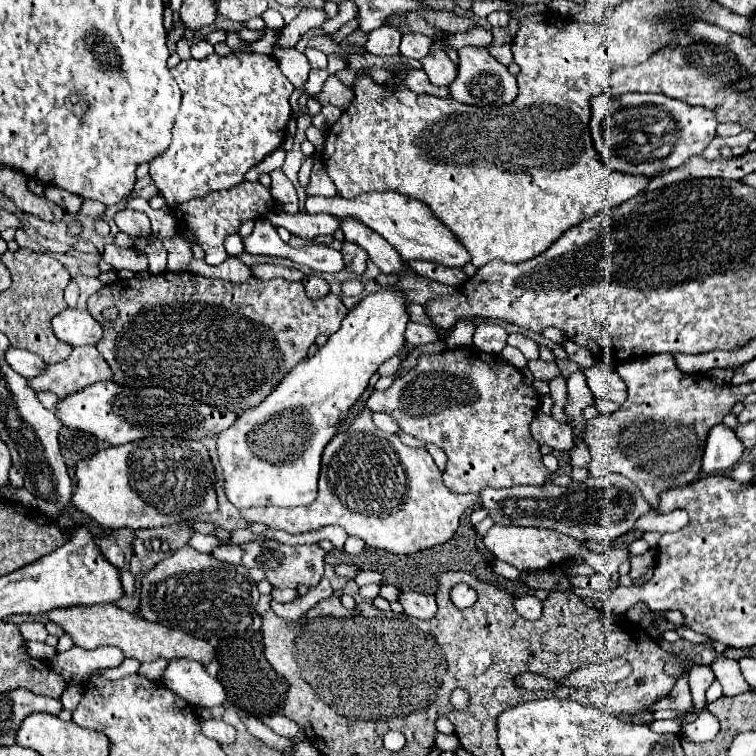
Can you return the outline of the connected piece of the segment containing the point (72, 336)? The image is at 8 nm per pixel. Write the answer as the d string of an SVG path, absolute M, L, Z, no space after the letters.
M71 307L61 311L51 321L51 329L59 341L63 341L71 347L97 345L103 335L103 327L87 311L79 311L79 309L71 309Z

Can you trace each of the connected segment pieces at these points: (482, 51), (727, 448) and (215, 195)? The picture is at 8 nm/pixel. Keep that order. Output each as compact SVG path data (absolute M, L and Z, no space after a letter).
M463 47L459 49L459 69L457 79L449 85L451 97L459 103L477 105L477 107L493 107L493 105L507 105L517 97L517 81L501 65L495 57L489 55L485 47Z
M719 423L709 431L703 455L703 471L707 475L727 471L741 459L741 455L743 455L743 445L737 439L735 431Z
M243 181L243 183L235 185L235 187L213 191L213 193L207 193L205 197L191 199L191 201L183 203L179 207L179 211L175 211L175 217L201 243L201 247L205 251L205 263L207 265L221 265L225 259L229 259L227 253L225 253L225 247L223 247L225 237L237 233L243 221L263 217L273 209L275 209L275 201L273 201L267 187L263 187L259 181Z

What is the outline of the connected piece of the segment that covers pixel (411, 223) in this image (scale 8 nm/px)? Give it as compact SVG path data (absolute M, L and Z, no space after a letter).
M373 191L373 193L363 193L357 195L353 199L345 199L341 195L335 197L315 197L309 195L305 199L305 211L309 215L317 215L317 213L329 213L333 217L347 219L353 217L359 223L367 225L369 229L373 229L375 233L379 233L383 239L387 239L405 261L411 259L425 259L425 261L435 261L439 265L445 267L463 267L465 263L469 263L469 255L465 251L465 247L455 239L455 235L451 235L451 231L447 231L427 209L425 203L419 203L417 199L399 195L395 191Z

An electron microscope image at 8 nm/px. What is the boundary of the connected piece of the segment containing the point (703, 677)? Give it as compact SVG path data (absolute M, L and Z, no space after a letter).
M695 665L695 667L691 667L691 671L687 675L689 675L690 693L693 695L693 709L691 709L691 713L699 715L707 707L705 691L713 683L715 675L713 675L713 669L709 665Z

